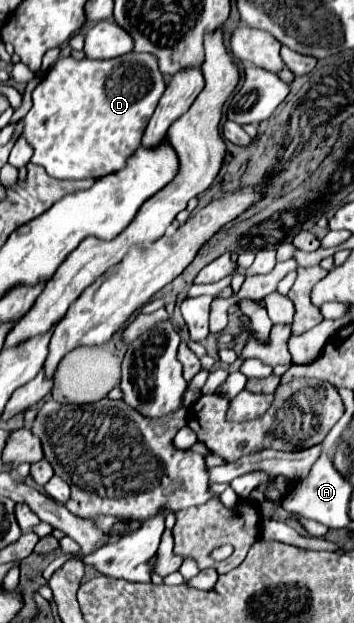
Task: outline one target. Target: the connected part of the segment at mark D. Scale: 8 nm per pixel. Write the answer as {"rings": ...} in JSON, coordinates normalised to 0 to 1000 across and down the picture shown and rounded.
{"rings":[[[356,85],[345,91],[328,91],[328,95],[311,95],[311,98],[266,98],[266,95],[232,95],[232,98],[215,98],[203,91],[186,91],[186,95],[164,95],[147,108],[147,114],[136,111],[130,124],[119,127],[119,133],[90,146],[90,175],[79,178],[79,185],[68,188],[68,220],[79,223],[79,230],[96,236],[96,249],[90,249],[90,262],[96,265],[113,265],[130,271],[130,278],[153,287],[282,287],[305,278],[322,278],[322,274],[339,274],[356,262],[356,255],[395,236],[401,230],[401,217],[407,217],[407,207],[418,201],[418,191],[429,188],[458,149],[463,149],[469,136],[463,136],[463,127],[458,127],[458,117],[446,114],[446,101],[441,101],[441,91],[435,88],[418,88],[418,85]]]}

